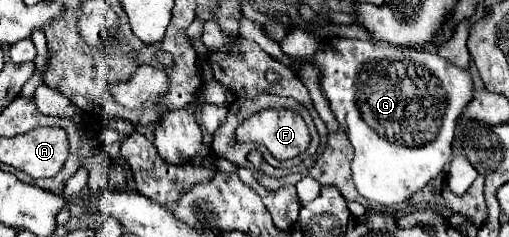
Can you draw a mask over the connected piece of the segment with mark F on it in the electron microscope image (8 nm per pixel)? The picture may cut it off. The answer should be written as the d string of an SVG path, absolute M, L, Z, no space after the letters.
M263 109L263 111L255 113L251 119L243 121L237 127L235 139L237 139L237 143L254 142L264 145L279 161L301 155L311 143L311 135L309 135L309 129L307 129L303 117L291 109Z

